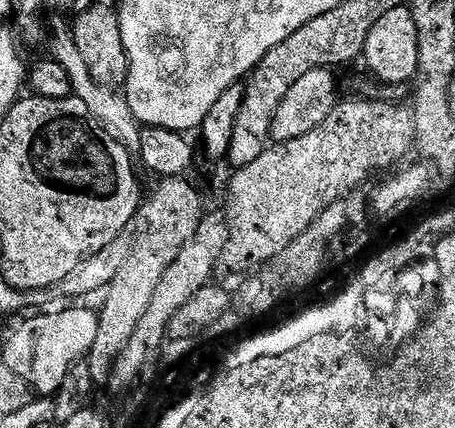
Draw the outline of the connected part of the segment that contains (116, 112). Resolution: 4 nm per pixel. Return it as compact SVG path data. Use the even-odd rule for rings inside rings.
M57 17L51 29L53 31L53 39L51 41L50 56L58 62L69 75L71 81L74 98L79 99L88 106L89 111L93 114L95 120L102 124L103 128L113 137L119 145L124 145L128 151L135 153L138 152L140 147L140 133L141 124L136 118L135 114L129 107L126 96L119 92L116 88L111 88L101 85L99 82L94 81L92 74L89 73L89 67L82 60L81 53L77 50L74 32L67 24L61 20L64 18Z

